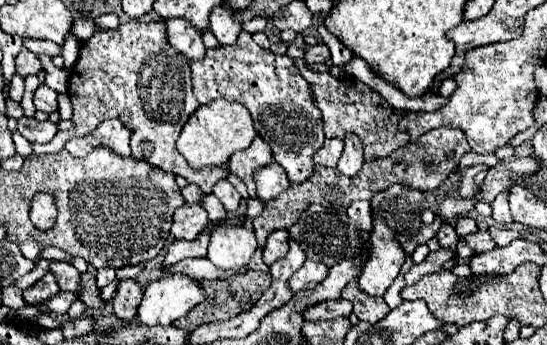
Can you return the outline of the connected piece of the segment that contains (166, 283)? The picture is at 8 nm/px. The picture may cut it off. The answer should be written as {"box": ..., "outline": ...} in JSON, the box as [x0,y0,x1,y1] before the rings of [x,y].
{"box":[137,276,203,326],"outline":[[[171,276],[151,282],[137,310],[137,320],[145,326],[169,326],[187,316],[187,312],[203,300],[197,280],[187,276]]]}

